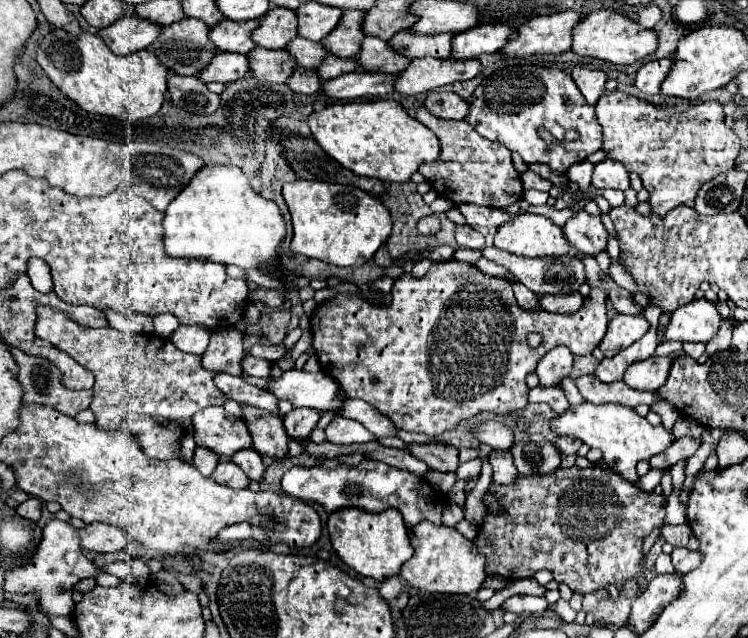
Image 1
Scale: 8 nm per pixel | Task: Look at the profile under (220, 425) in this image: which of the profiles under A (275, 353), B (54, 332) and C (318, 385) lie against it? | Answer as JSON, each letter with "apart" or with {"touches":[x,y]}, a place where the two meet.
{"A":"apart","B":{"touches":[194,415]},"C":"apart"}

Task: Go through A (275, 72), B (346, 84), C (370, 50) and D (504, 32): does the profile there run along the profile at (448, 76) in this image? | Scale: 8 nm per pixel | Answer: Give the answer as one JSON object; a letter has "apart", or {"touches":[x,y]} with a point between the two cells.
{"A":"apart","B":{"touches":[395,84]},"C":{"touches":[405,68]},"D":{"touches":[464,58]}}

